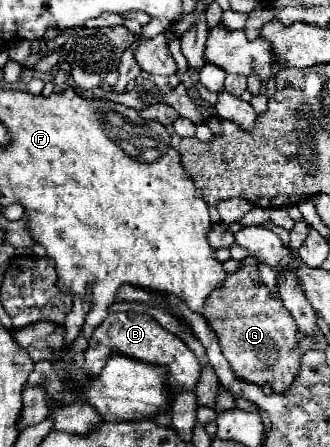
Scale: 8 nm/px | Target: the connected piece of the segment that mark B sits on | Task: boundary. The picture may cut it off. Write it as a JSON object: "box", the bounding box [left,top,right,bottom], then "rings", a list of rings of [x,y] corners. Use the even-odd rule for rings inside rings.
{"box":[84,312,202,394],"rings":[[[116,312],[110,314],[100,328],[96,328],[92,340],[88,342],[88,350],[84,352],[84,370],[88,376],[100,376],[104,362],[108,362],[108,352],[120,352],[122,356],[132,356],[136,360],[146,360],[146,364],[156,364],[168,368],[168,390],[178,394],[184,390],[196,390],[200,380],[202,366],[194,352],[172,332],[164,330],[152,316],[148,314],[132,314],[132,312]]]}

